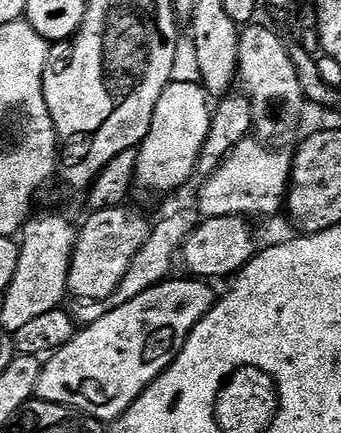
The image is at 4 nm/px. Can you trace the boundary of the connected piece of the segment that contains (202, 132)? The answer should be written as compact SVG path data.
M170 82L165 88L159 105L151 121L151 129L142 141L137 153L137 178L149 191L169 193L183 186L196 172L200 159L203 141L207 141L208 129L212 123L210 96L200 82Z

